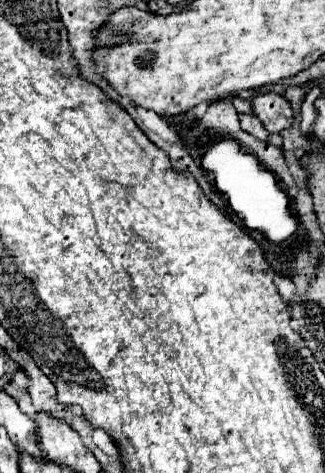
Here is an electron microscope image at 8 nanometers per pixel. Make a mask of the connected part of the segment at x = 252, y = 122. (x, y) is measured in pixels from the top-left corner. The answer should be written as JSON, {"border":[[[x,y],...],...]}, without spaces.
{"border":[[[240,115],[240,123],[242,123],[242,129],[246,131],[246,133],[250,133],[250,135],[254,135],[256,139],[260,139],[260,141],[268,141],[268,131],[264,129],[264,125],[258,121],[258,117],[254,117],[254,115]]]}

